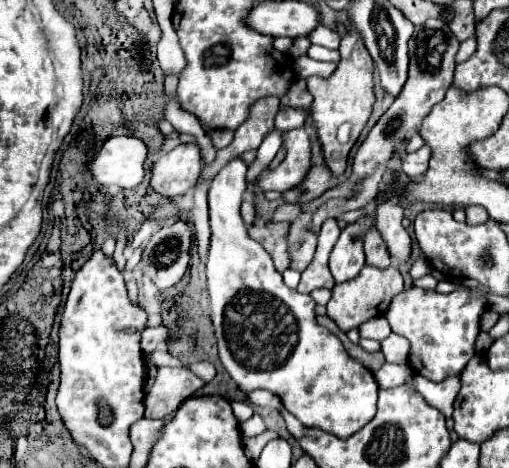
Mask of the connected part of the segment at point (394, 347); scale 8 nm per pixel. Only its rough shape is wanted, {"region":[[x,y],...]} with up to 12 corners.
{"region":[[390,334],[382,342],[386,362],[400,364],[408,358],[408,340]]}

